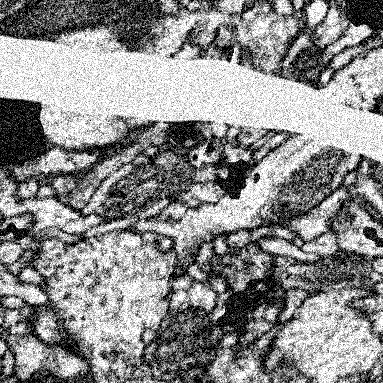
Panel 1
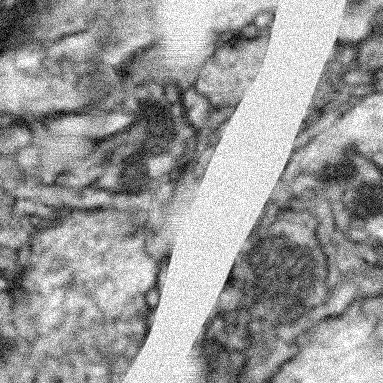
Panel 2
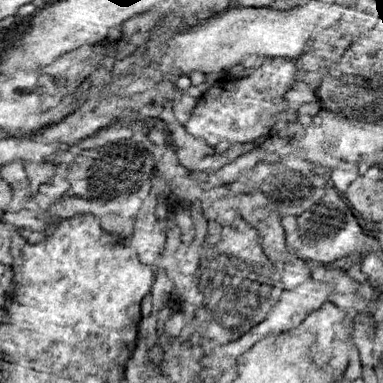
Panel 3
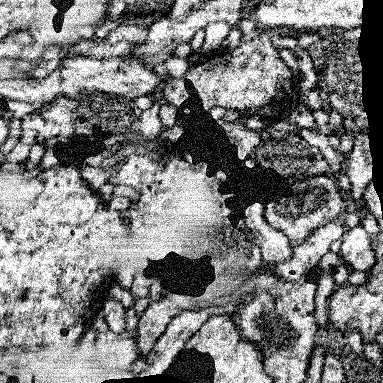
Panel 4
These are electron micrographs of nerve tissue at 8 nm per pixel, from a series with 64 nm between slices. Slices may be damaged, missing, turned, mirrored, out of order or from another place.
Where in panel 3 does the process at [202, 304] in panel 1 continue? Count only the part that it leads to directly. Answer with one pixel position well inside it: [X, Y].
[177, 321]

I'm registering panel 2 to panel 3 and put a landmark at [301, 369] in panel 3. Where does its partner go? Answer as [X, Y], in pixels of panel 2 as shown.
[362, 357]

